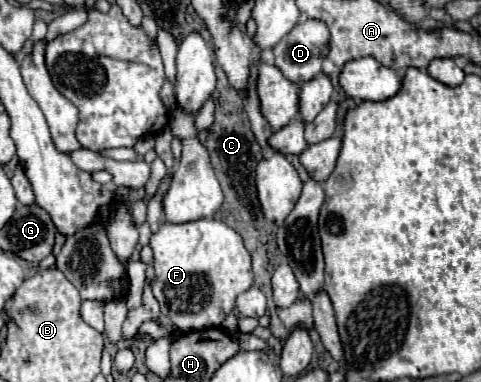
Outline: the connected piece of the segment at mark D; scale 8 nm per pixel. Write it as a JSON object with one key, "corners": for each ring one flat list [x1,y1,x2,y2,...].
{"corners":[[320,20,296,24,292,32,274,46,276,68,302,86,322,72,324,56,328,54,328,28]]}

